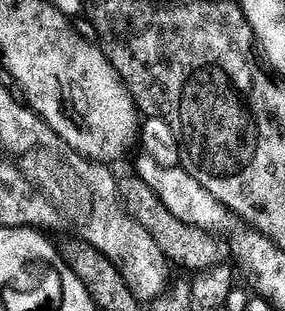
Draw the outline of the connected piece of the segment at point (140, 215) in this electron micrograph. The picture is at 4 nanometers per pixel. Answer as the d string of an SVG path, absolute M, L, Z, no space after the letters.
M136 175L125 178L122 176L118 180L118 190L121 192L125 214L142 225L151 237L155 237L159 249L163 249L163 253L169 258L174 268L186 267L189 273L196 273L207 270L209 267L216 267L219 263L217 258L219 243L210 232L200 231L197 227L179 221L179 217L175 217L175 213L171 213L171 209L167 209L167 205L159 201L154 190Z

